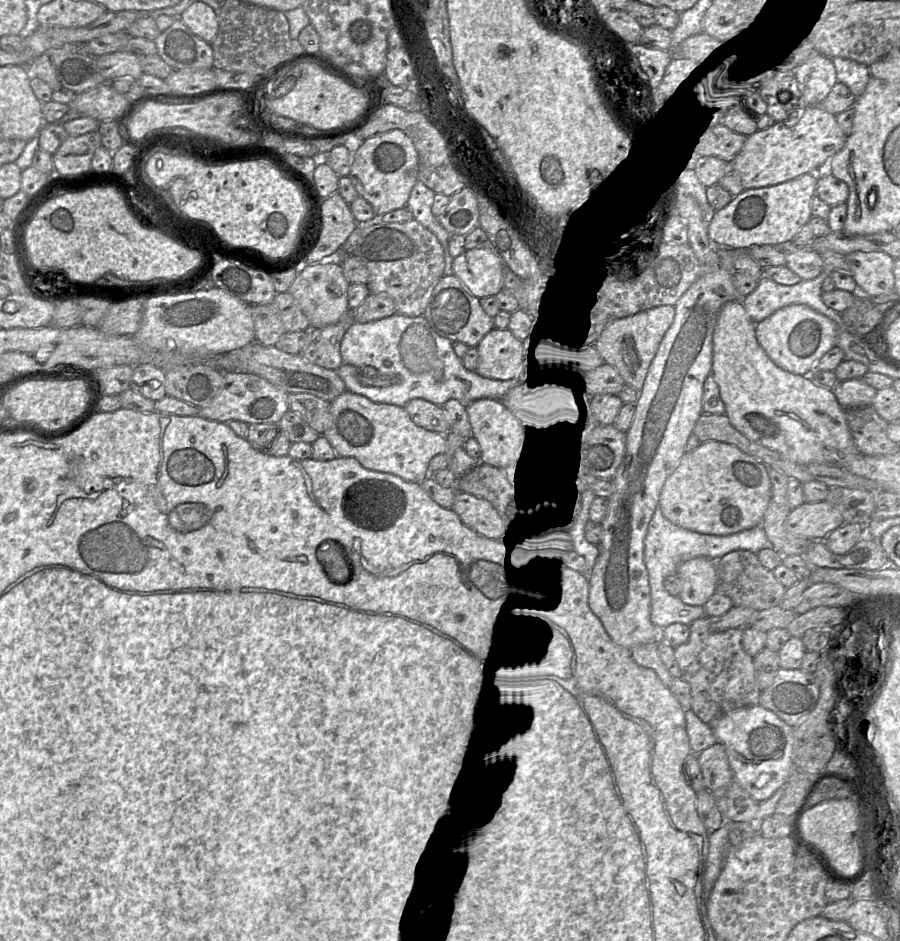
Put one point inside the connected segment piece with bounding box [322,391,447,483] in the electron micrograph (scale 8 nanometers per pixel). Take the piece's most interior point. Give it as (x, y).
(382, 437)

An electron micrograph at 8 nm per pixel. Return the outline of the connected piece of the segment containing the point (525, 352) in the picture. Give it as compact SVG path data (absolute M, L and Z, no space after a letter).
M493 328L477 348L479 366L475 372L491 379L522 377L532 358L528 339L514 328Z

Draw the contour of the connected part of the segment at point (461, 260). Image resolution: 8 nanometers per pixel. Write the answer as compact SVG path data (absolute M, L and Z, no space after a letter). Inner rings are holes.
M491 245L467 249L453 258L453 275L479 299L503 289L503 261Z

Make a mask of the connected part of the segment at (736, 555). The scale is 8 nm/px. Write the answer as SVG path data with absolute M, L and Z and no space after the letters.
M735 550L725 554L715 561L715 571L715 593L729 597L737 607L760 611L777 606L787 589L775 579L772 571L760 564L755 553L747 550Z

